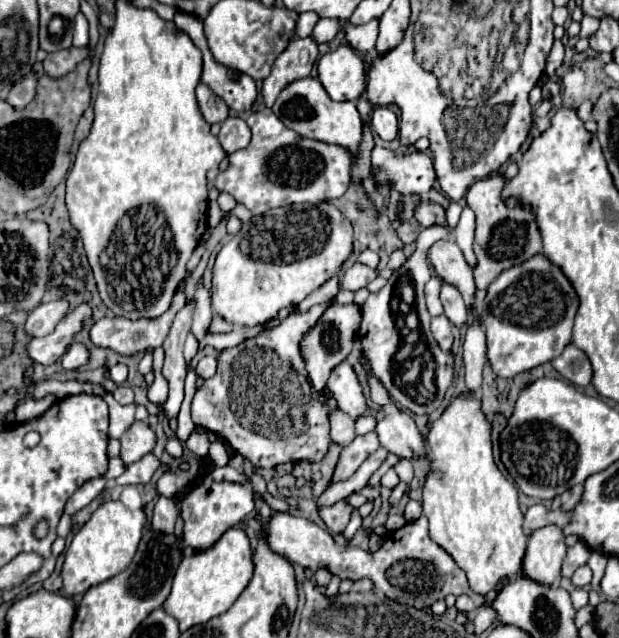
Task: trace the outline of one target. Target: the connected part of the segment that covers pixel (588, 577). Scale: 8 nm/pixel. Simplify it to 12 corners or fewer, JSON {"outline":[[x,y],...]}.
{"outline":[[578,567],[572,575],[576,587],[588,587],[592,581],[592,569]]}

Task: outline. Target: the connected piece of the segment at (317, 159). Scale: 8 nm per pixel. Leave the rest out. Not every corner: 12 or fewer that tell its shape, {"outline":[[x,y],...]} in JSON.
{"outline":[[252,113],[216,187],[254,215],[346,193],[348,149]]}

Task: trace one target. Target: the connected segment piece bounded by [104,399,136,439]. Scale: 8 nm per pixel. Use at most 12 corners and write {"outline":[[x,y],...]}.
{"outline":[[136,405],[110,407],[110,437],[118,439],[132,423]]}

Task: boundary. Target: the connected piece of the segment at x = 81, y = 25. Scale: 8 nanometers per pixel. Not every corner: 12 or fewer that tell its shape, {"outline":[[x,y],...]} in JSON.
{"outline":[[76,15],[74,45],[88,45],[88,21]]}

